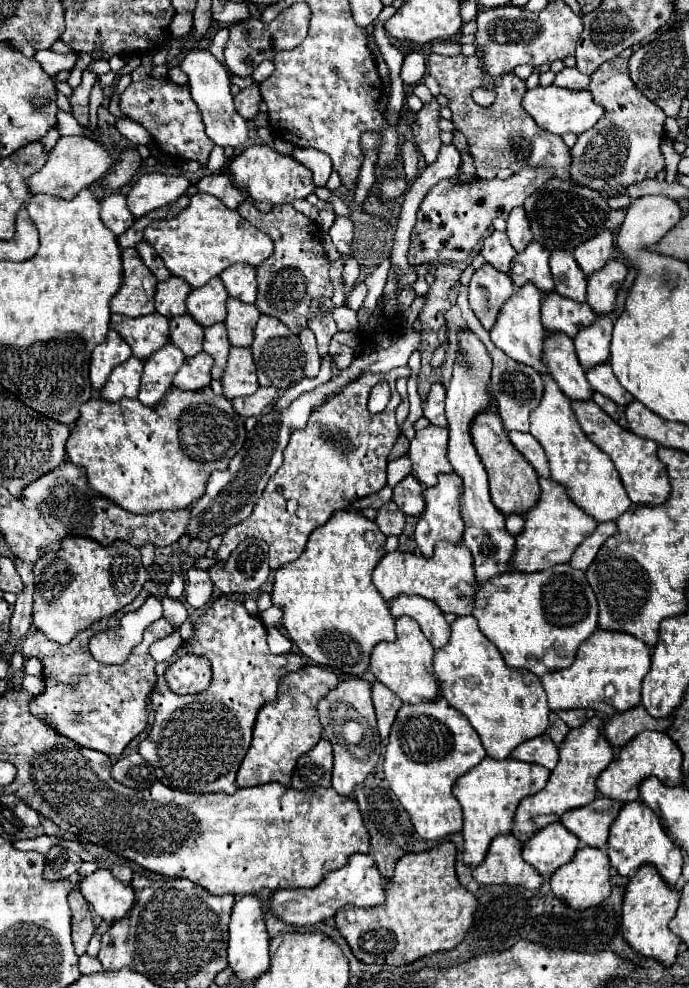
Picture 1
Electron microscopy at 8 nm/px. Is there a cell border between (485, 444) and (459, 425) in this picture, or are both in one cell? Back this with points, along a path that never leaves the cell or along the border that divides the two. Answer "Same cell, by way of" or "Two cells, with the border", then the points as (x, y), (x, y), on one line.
Two cells, with the border (494, 402), (491, 403), (489, 410), (478, 414), (471, 425), (472, 442), (486, 469), (489, 478), (489, 493), (492, 499)

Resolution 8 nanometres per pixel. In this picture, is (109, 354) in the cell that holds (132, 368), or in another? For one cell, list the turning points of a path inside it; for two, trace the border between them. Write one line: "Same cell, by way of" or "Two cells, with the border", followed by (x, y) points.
Two cells, with the border (98, 392), (104, 387), (112, 370), (117, 368), (122, 362), (126, 362), (133, 355)

